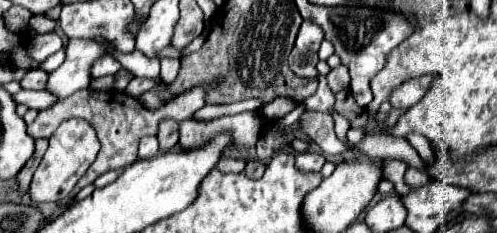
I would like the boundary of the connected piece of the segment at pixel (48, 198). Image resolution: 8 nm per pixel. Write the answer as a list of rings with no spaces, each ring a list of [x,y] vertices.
[[[81,118],[65,120],[57,128],[57,132],[49,138],[49,148],[31,180],[29,192],[31,192],[33,204],[59,202],[59,200],[67,198],[71,194],[71,190],[75,188],[77,180],[87,172],[87,168],[95,160],[97,152],[99,152],[99,140],[95,136],[95,130]]]

